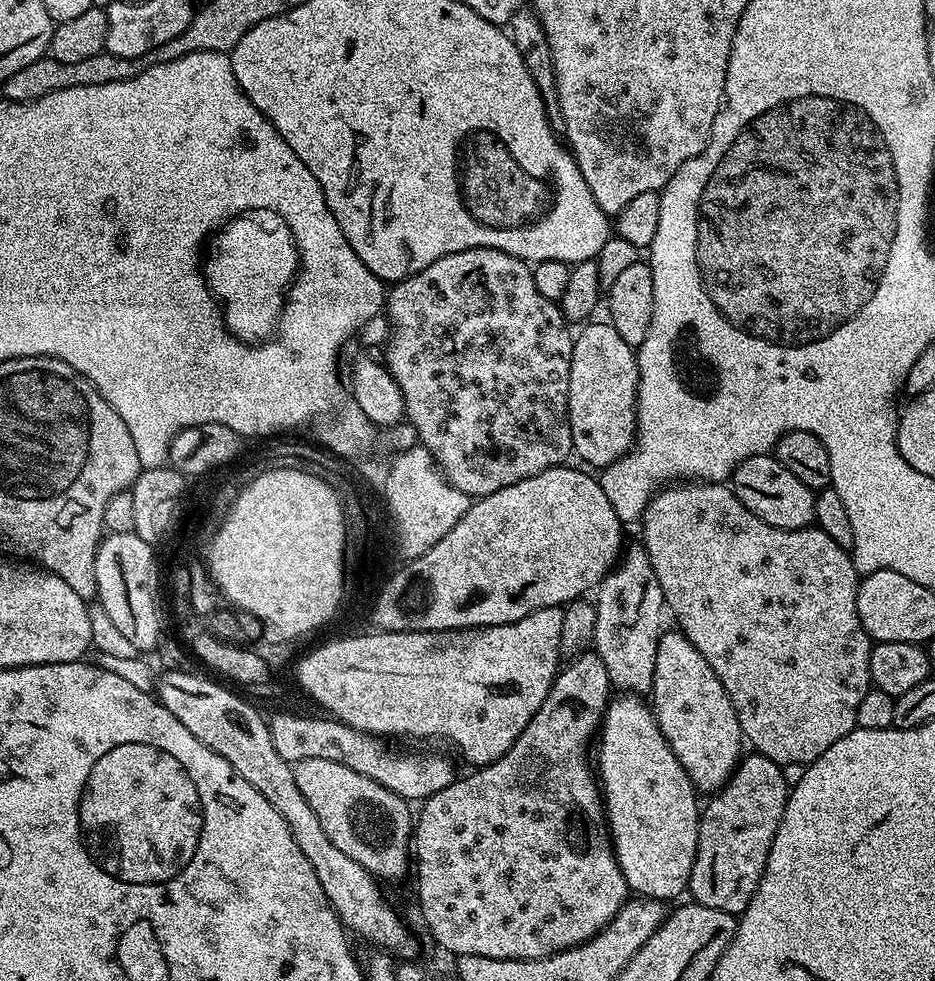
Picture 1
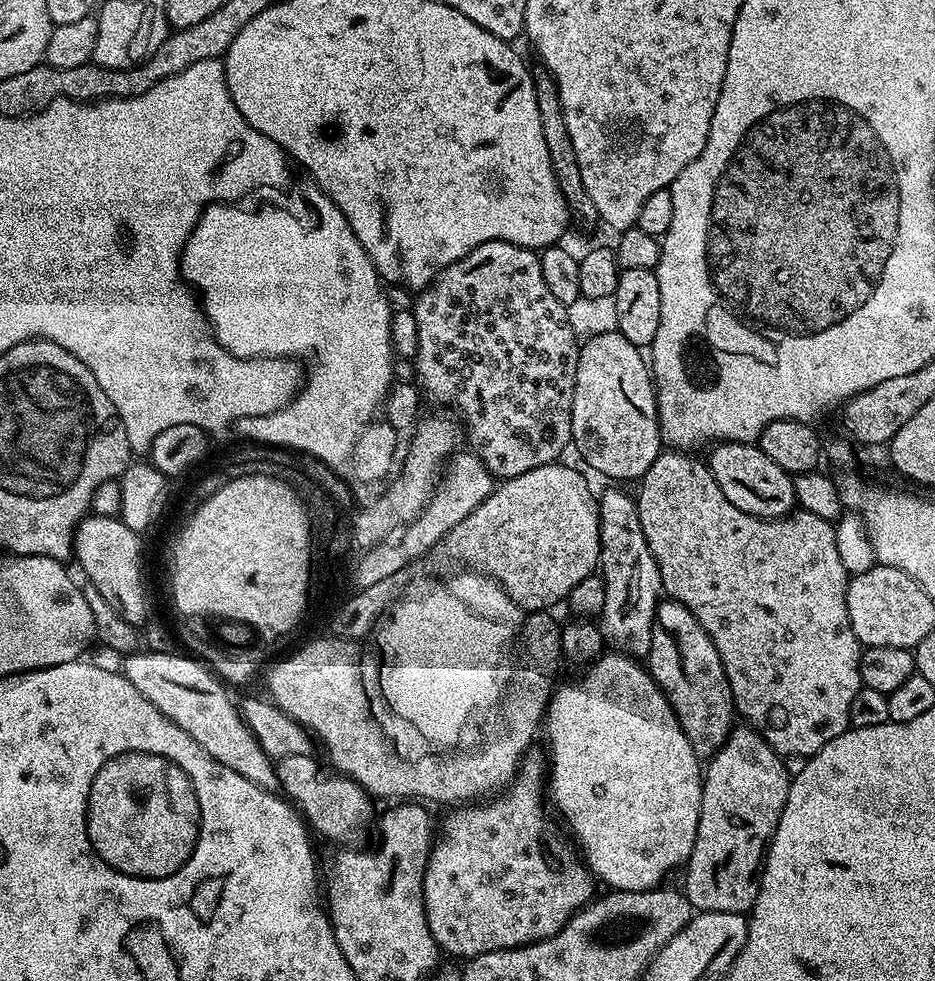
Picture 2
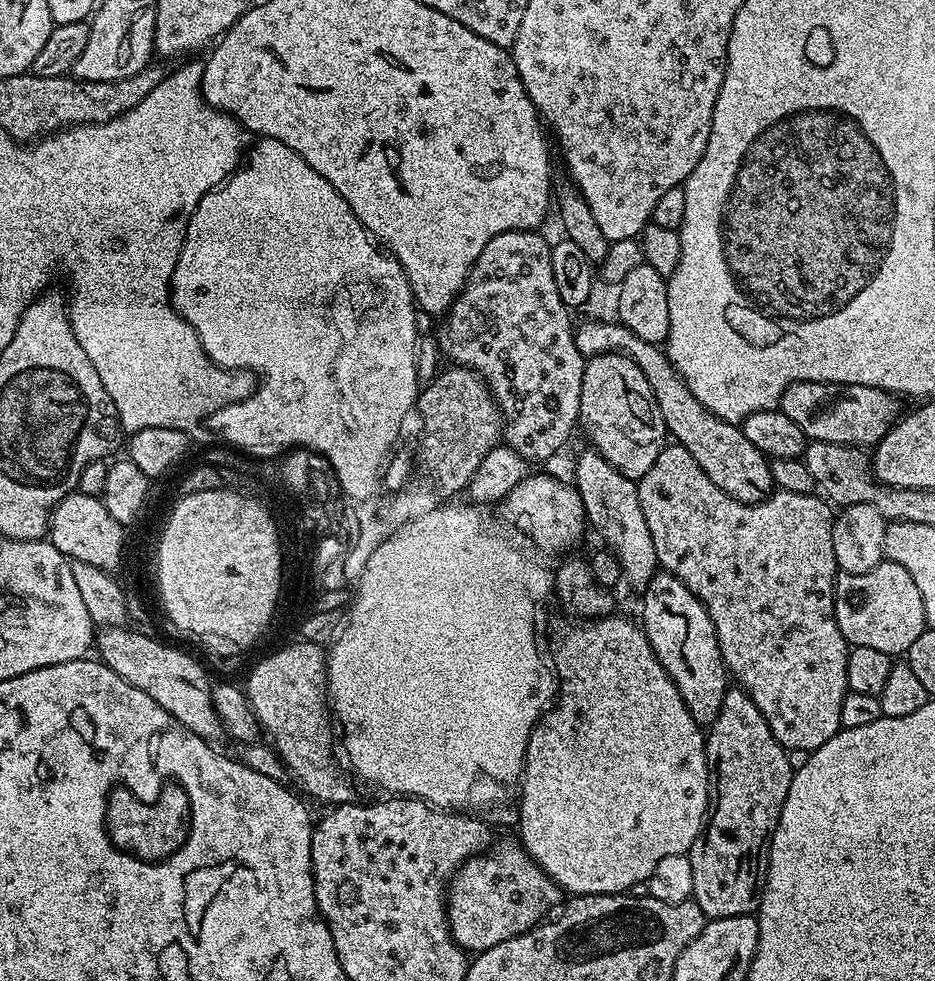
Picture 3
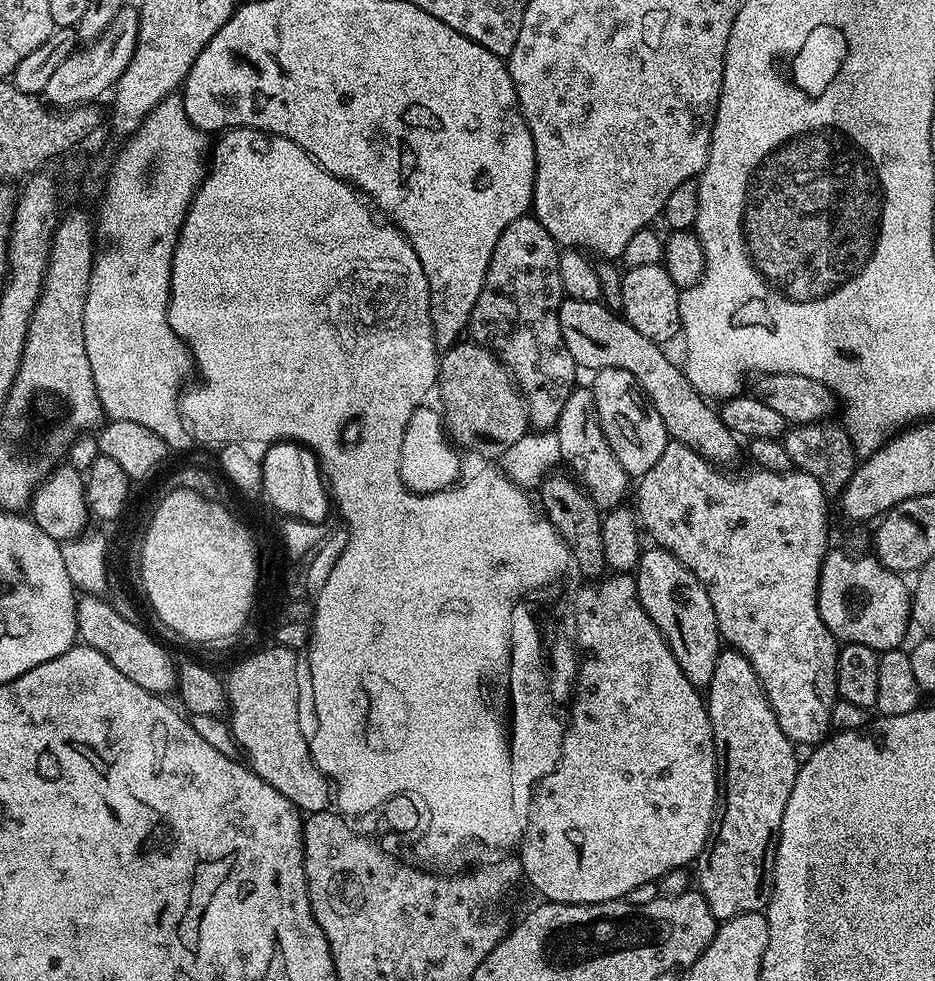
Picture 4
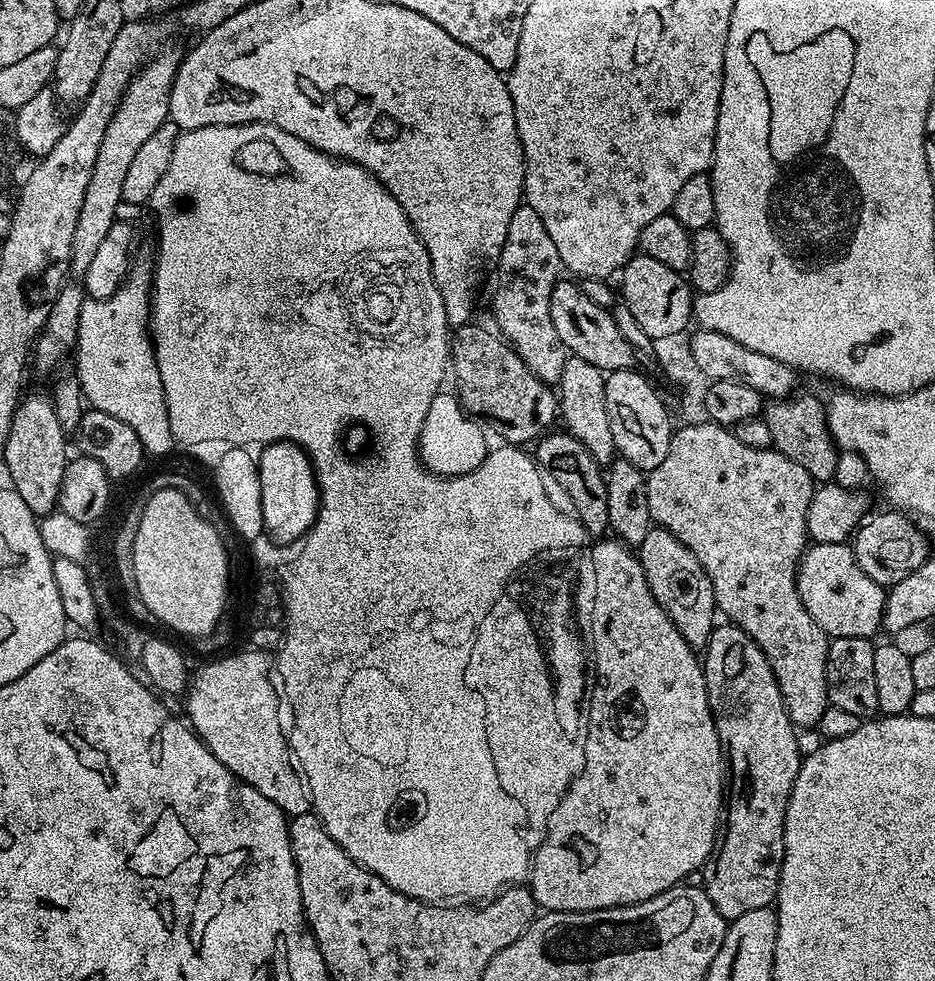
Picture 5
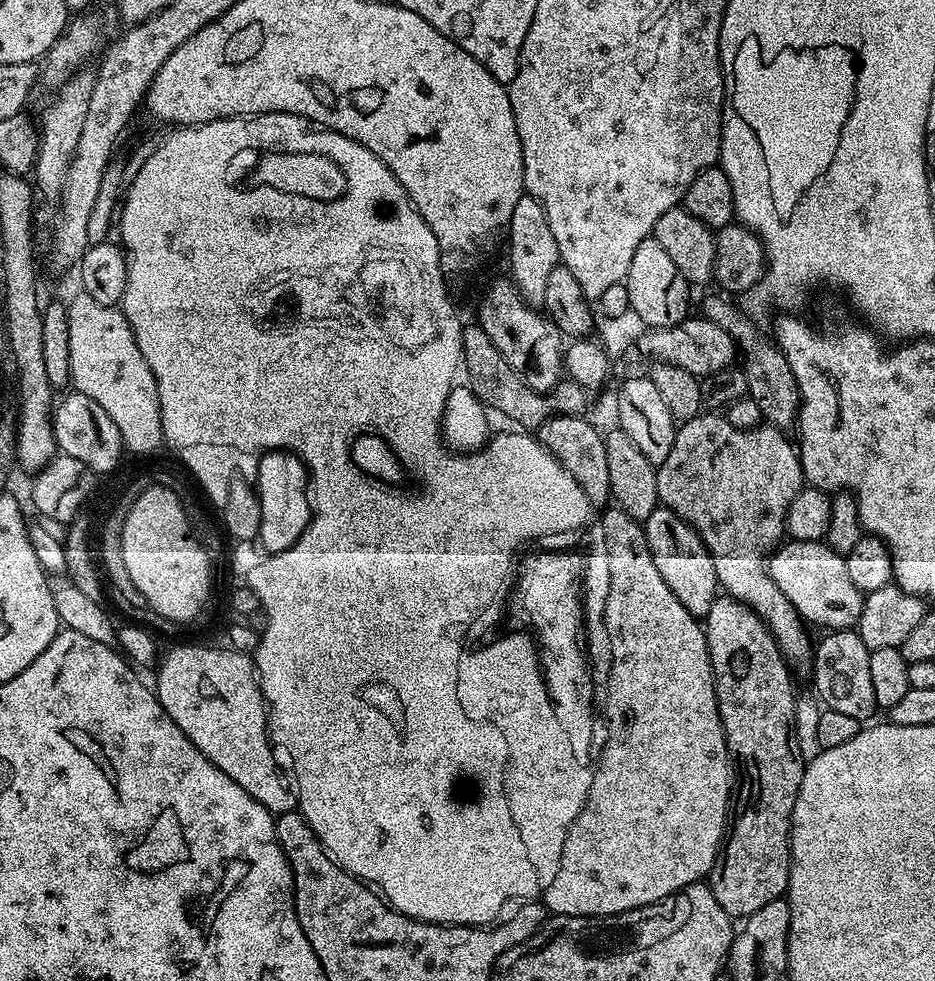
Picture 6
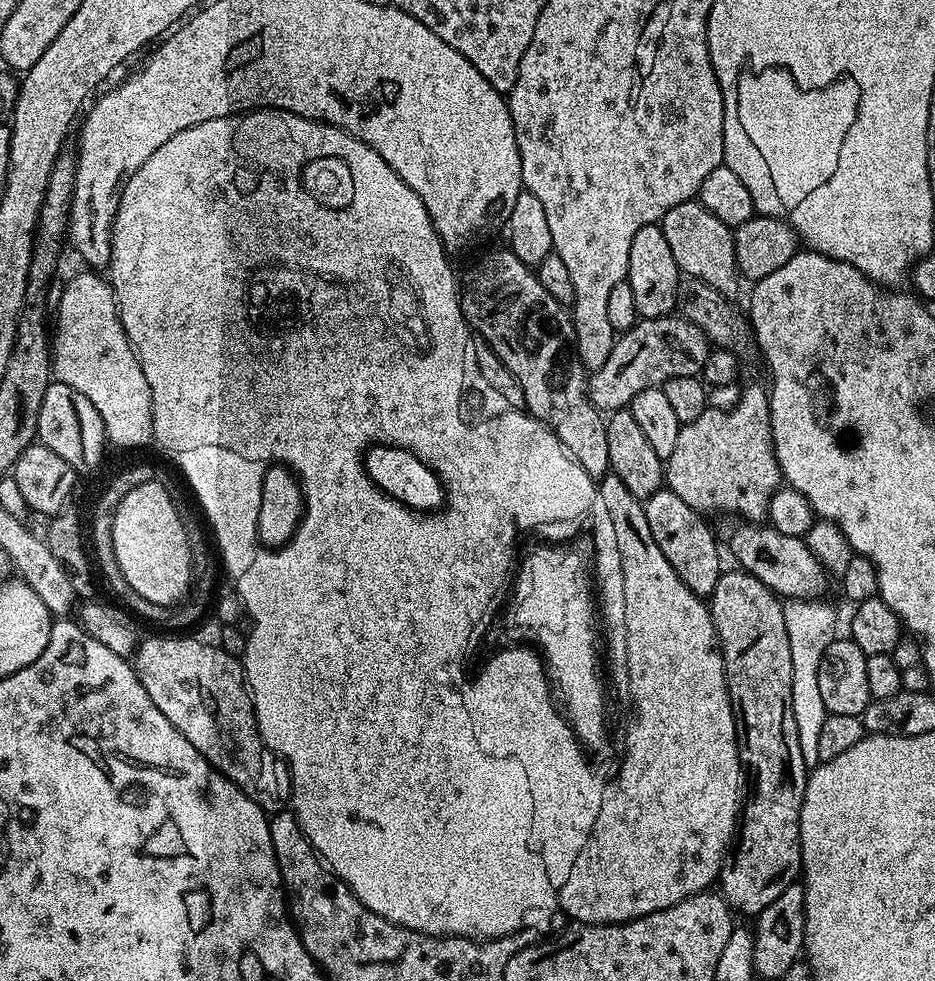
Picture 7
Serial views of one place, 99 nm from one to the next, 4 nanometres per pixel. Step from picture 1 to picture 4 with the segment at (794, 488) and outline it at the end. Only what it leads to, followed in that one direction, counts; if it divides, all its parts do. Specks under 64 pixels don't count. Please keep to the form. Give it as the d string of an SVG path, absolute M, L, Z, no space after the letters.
M565 298L560 301L560 329L562 342L566 342L566 350L570 350L570 358L574 358L574 362L581 369L617 368L634 374L634 378L640 383L640 389L648 397L648 403L654 410L658 410L658 418L662 418L671 439L690 446L690 450L702 454L702 458L717 466L734 463L739 458L740 452L742 456L741 441L726 426L726 422L722 422L719 411L701 396L698 390L694 390L694 386L686 378L683 367L677 361L675 364L664 353L665 349L650 338L646 338L646 334L638 334L638 330L634 330L634 326L630 326L623 315L611 312L600 300L582 302Z

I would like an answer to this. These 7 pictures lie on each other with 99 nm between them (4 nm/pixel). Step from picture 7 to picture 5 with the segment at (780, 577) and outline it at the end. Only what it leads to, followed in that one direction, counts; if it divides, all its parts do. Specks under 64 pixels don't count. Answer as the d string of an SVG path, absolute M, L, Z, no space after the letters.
M847 543L812 544L800 558L796 585L802 606L810 610L810 618L814 618L818 626L822 626L829 638L872 638L876 631L881 631L885 585L862 574L862 566L858 566L856 555Z

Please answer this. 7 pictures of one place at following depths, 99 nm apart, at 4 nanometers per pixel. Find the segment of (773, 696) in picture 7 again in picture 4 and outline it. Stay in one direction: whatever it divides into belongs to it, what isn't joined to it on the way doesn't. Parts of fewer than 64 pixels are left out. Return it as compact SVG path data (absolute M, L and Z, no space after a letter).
M735 650L721 651L718 662L714 662L714 678L710 678L706 689L706 703L708 706L708 717L710 726L714 734L714 746L716 747L716 779L718 781L718 815L715 817L712 833L708 836L708 841L704 847L704 853L700 855L698 863L695 865L696 876L700 879L698 891L704 897L704 901L710 906L710 910L716 915L717 921L723 922L751 912L764 912L768 906L768 897L772 894L772 860L770 853L774 848L774 841L780 830L782 814L786 810L786 802L790 802L790 790L794 790L796 781L797 764L794 760L794 744L786 734L782 734L782 726L778 726L778 718L762 690L762 682L758 674L754 674L754 666L741 652Z

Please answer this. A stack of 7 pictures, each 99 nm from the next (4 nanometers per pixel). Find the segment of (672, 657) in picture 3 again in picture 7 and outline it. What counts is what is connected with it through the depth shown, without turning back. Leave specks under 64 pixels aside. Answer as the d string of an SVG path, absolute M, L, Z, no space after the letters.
M667 488L656 491L643 505L647 526L650 527L650 532L657 542L658 548L662 550L662 554L665 554L667 561L674 566L675 572L686 582L686 586L690 586L690 590L696 596L701 598L711 597L714 586L720 577L722 565L720 565L720 550L716 538L705 522L707 519L701 513L693 510L692 507L687 506L682 498Z

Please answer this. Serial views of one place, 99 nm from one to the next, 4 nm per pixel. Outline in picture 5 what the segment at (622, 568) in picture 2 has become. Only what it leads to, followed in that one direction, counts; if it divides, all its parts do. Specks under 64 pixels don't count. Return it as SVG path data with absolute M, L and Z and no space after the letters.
M569 355L564 361L558 385L558 412L562 420L564 416L563 427L571 436L578 438L586 450L590 450L601 466L611 465L617 455L614 434L610 434L610 414L606 414L605 379L605 373L598 366L590 366L590 362Z

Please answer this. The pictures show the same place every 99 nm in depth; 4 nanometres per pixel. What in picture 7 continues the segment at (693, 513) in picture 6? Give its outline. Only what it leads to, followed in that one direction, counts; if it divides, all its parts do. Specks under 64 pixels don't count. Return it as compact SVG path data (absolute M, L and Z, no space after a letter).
M760 384L745 387L740 401L730 410L705 408L694 422L680 425L678 442L666 462L664 469L666 488L673 491L696 512L729 512L744 522L760 522L768 515L768 507L774 494L782 486L780 463L772 441L772 411L768 405L768 392Z

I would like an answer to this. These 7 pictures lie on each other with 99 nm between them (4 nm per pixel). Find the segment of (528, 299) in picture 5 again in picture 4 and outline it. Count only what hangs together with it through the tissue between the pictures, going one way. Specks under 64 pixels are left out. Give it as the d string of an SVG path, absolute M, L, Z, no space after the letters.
M525 214L510 222L510 226L502 230L498 246L494 246L482 294L478 294L478 302L470 321L471 339L488 348L511 372L527 401L531 427L536 430L555 429L566 398L570 398L573 388L578 384L578 365L574 358L570 358L570 350L566 350L566 342L562 342L560 329L560 301L565 299L562 278L558 278L560 253L556 240L550 238L546 226L542 226L542 222L538 222L535 216Z

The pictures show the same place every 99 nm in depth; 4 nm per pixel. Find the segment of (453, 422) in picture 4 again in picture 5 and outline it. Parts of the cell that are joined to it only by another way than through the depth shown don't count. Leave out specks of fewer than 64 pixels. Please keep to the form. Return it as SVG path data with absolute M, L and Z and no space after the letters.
M478 322L457 327L450 338L450 366L456 378L456 396L462 409L476 418L490 418L504 424L507 443L522 446L535 441L558 416L555 391L533 374L510 344L492 338Z

